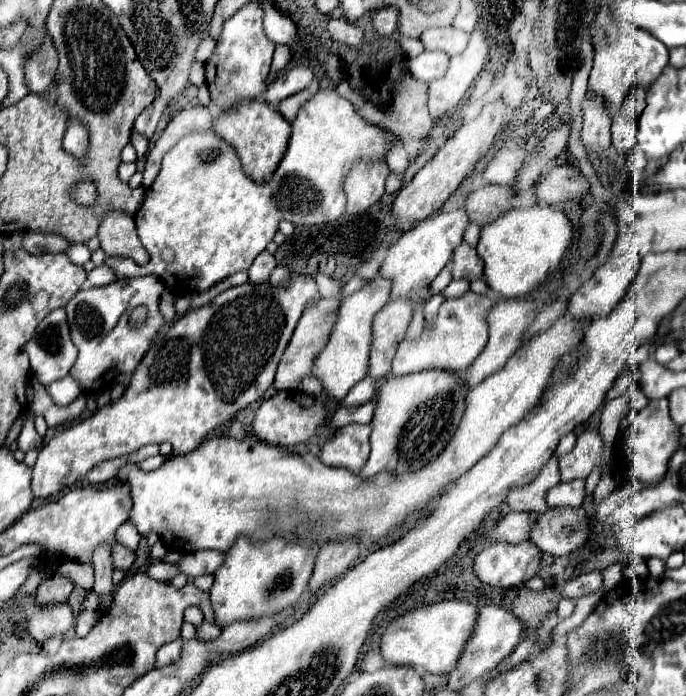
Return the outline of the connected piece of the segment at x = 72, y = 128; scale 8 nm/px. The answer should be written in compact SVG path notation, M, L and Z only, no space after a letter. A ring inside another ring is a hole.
M78 118L68 120L68 128L64 132L62 138L62 148L72 154L78 160L86 160L88 156L88 144L90 144L90 132L88 126L84 122L80 122Z

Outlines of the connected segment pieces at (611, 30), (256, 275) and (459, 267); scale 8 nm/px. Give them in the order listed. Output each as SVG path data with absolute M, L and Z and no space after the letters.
M604 6L592 22L588 40L594 48L594 66L588 88L604 98L612 114L620 110L620 104L624 102L634 82L654 82L668 64L668 48L664 44L660 44L652 34L638 30L638 26L628 22L614 22L608 6Z
M268 250L260 252L260 254L256 256L256 260L252 262L250 270L248 270L248 278L250 278L248 282L252 282L252 284L268 282L268 278L270 278L270 274L272 274L274 268L276 268L274 256L272 256Z
M462 242L452 256L452 276L474 280L474 278L482 278L482 274L484 274L484 264L476 254L476 248Z

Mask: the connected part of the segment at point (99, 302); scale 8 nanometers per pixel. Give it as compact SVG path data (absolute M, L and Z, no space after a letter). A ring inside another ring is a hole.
M142 276L132 280L114 280L108 286L80 290L68 304L68 324L72 340L78 348L78 360L72 366L70 374L82 384L84 392L96 392L104 388L118 374L132 374L146 354L150 342L164 326L164 318L158 310L160 294L164 286L156 276ZM80 306L82 306L82 324L80 324ZM136 306L148 308L148 320L142 328L132 328L128 324L130 312Z

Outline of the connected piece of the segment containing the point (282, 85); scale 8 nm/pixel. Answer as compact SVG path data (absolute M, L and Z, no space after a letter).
M296 64L294 68L286 70L284 74L280 74L266 90L266 102L270 104L278 104L284 98L304 90L308 86L308 82L312 82L314 74L310 70L308 64Z

